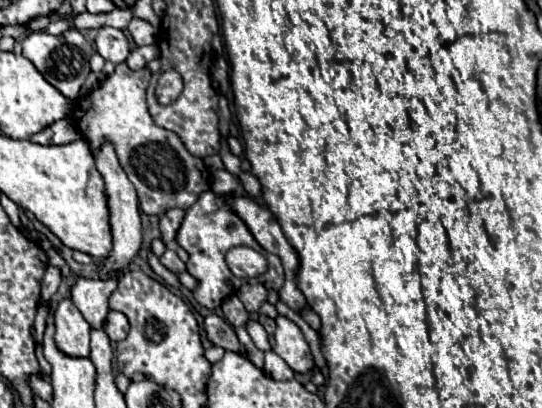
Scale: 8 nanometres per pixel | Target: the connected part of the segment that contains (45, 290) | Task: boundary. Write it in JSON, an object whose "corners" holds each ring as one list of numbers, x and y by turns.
{"corners":[[50,265,48,269,46,269,46,275,44,275,44,281,42,281,42,301,46,301,46,299,50,299,56,291,58,291,58,287,60,287,60,269,58,267,54,267,54,265]]}

